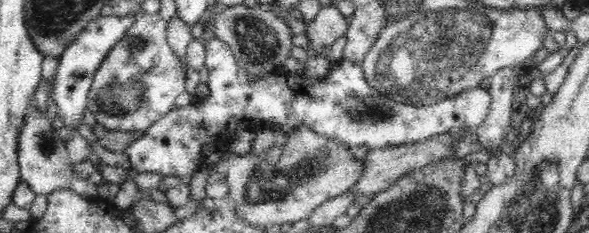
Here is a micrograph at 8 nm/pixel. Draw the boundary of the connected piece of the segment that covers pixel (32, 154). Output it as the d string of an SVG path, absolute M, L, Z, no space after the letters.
M31 105L30 111L26 113L27 117L18 137L18 151L16 151L20 164L20 181L28 183L36 195L49 194L56 189L71 189L84 198L96 198L97 185L74 174L75 163L69 158L67 145L56 132L61 125L57 123L57 119L48 119L45 114L46 112L40 112Z

